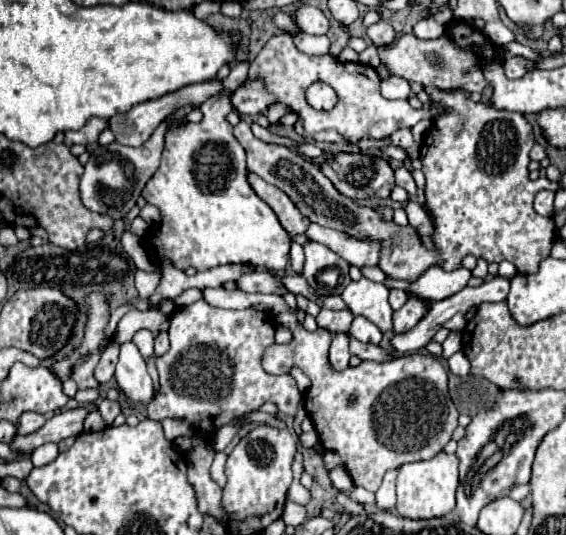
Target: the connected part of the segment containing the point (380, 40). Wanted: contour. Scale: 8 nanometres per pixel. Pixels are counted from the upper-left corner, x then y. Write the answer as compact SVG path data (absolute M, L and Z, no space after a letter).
M379 20L377 24L373 24L373 26L367 28L367 36L371 38L371 42L373 42L373 52L377 54L377 48L379 48L379 46L391 46L391 42L395 42L397 32L393 30L391 24L387 24L385 20Z

